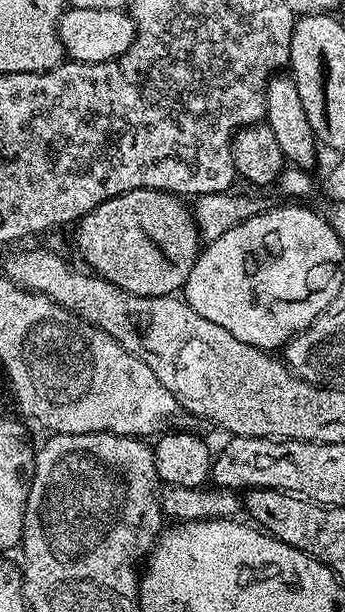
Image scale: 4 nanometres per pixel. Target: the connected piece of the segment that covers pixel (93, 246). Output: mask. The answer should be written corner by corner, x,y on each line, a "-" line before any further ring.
138,188
137,190
129,190
120,196
109,198
105,202
101,202
89,213
88,216
83,217
78,221
75,232
75,244
79,247
79,252
83,255
83,260
88,264
90,271
97,277
103,277
109,283
115,284
123,291
127,291
131,295
141,296
170,296
178,293
180,289
187,283
188,276
192,272
195,265
196,258
201,251
201,243
199,244
197,236
199,237
198,227
193,223
193,216
190,210
184,205
186,204
180,197
169,192
158,192
152,188

